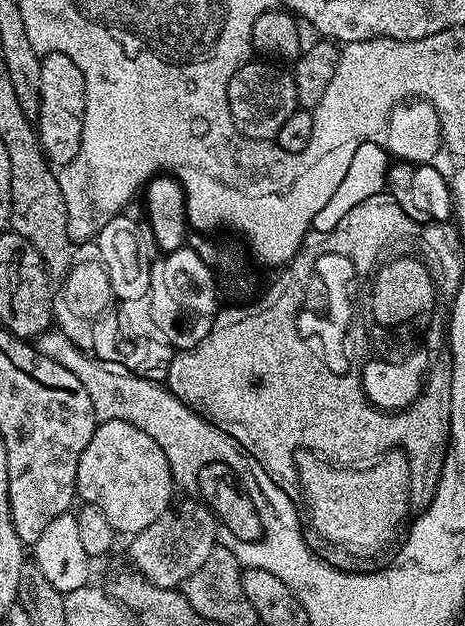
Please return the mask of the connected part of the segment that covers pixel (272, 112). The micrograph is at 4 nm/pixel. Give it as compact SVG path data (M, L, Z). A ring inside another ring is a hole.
M253 58L234 67L227 86L227 102L234 128L239 129L252 140L276 141L279 129L291 114L298 111L299 105L295 94L295 82L292 71L283 69L273 62L262 62Z

